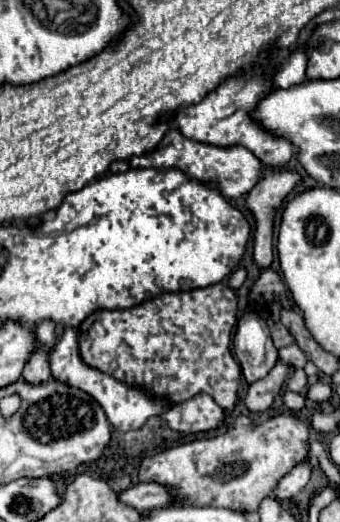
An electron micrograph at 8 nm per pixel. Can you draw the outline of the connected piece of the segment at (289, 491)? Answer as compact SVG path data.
M301 463L297 467L293 467L279 483L277 487L273 489L271 497L277 499L277 501L291 501L309 481L313 473L313 465L311 463Z

